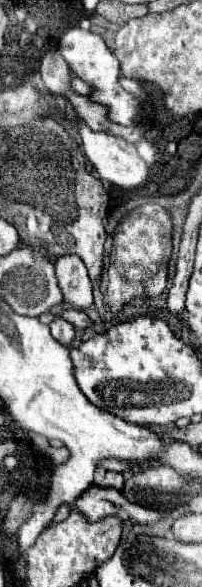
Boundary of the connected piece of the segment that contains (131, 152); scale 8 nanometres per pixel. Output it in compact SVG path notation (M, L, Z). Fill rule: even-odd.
M78 116L78 132L82 136L82 146L84 146L84 152L88 156L88 160L92 162L92 166L98 170L100 178L114 184L114 186L120 186L120 188L136 188L140 186L146 178L148 178L148 164L138 156L134 144L128 144L124 138L118 138L118 136L110 136L106 132L92 132L84 120Z

